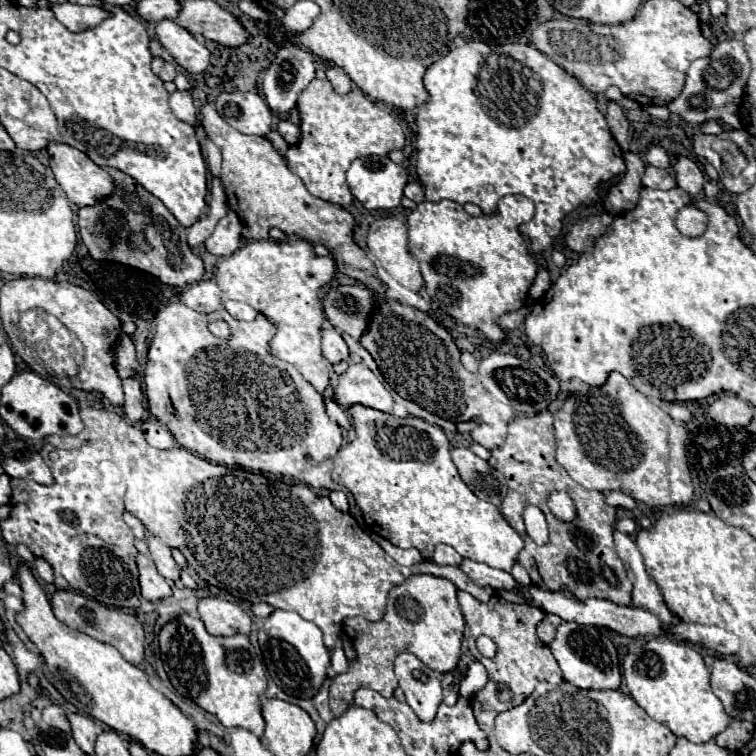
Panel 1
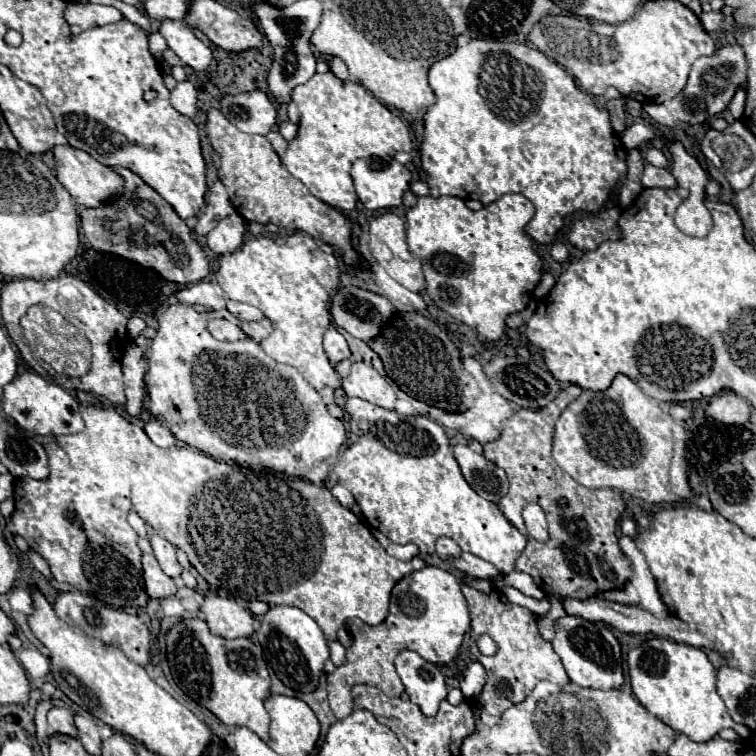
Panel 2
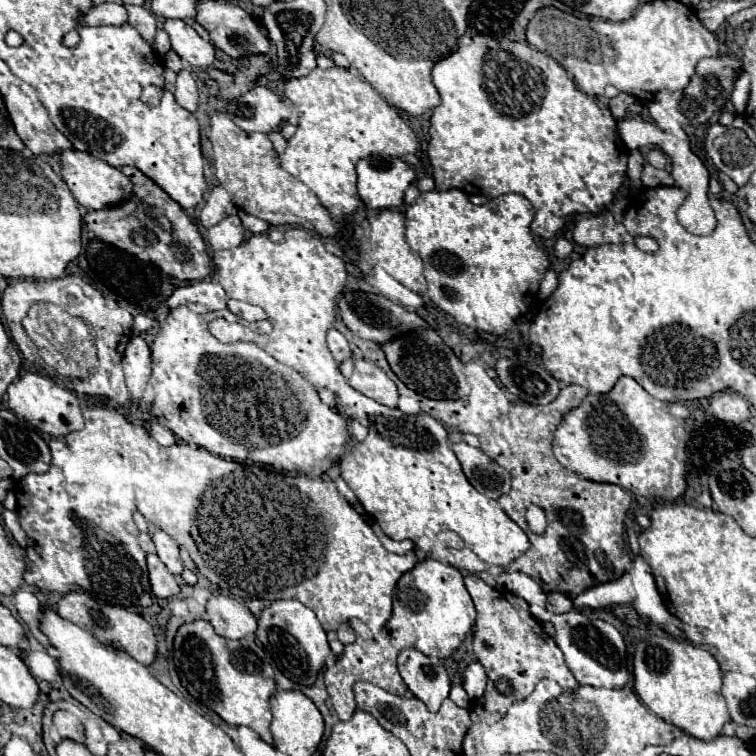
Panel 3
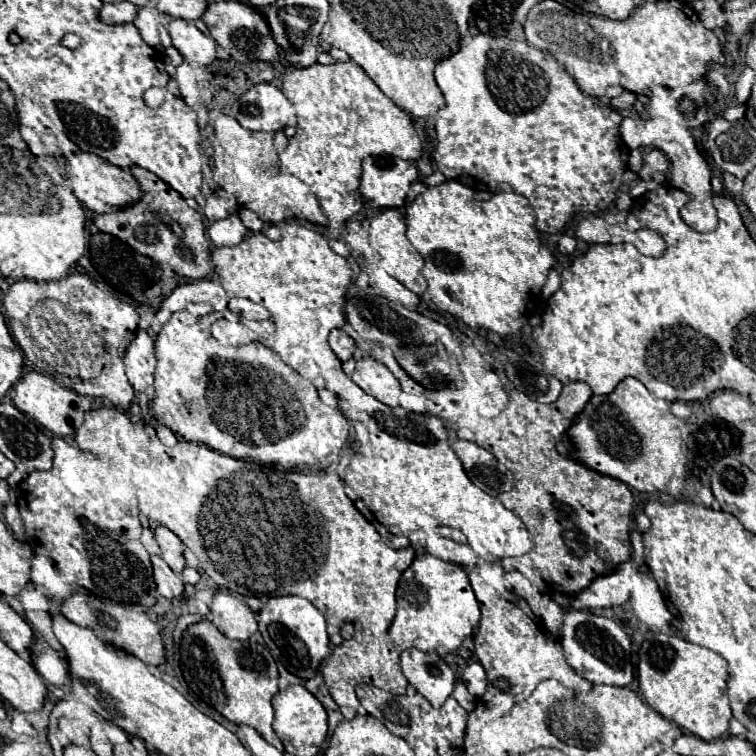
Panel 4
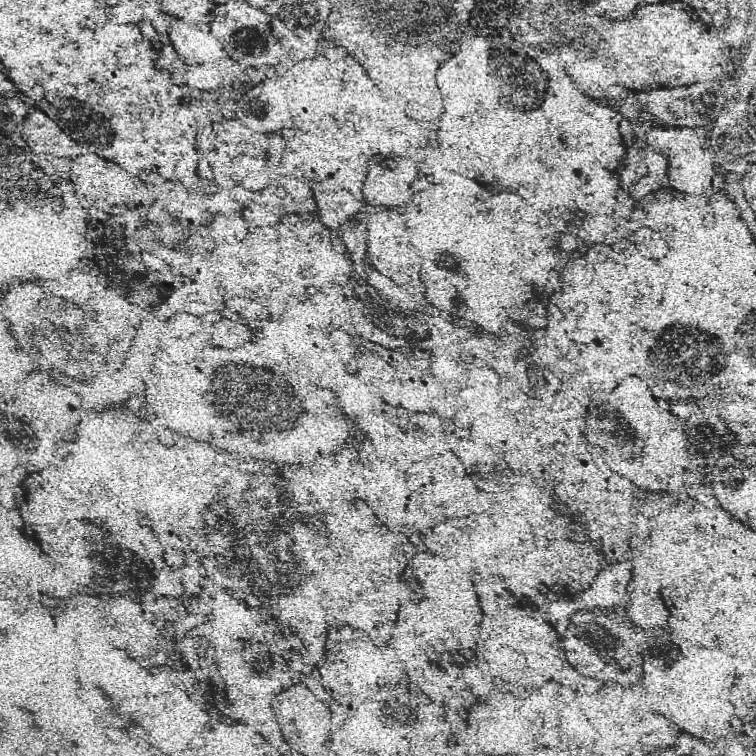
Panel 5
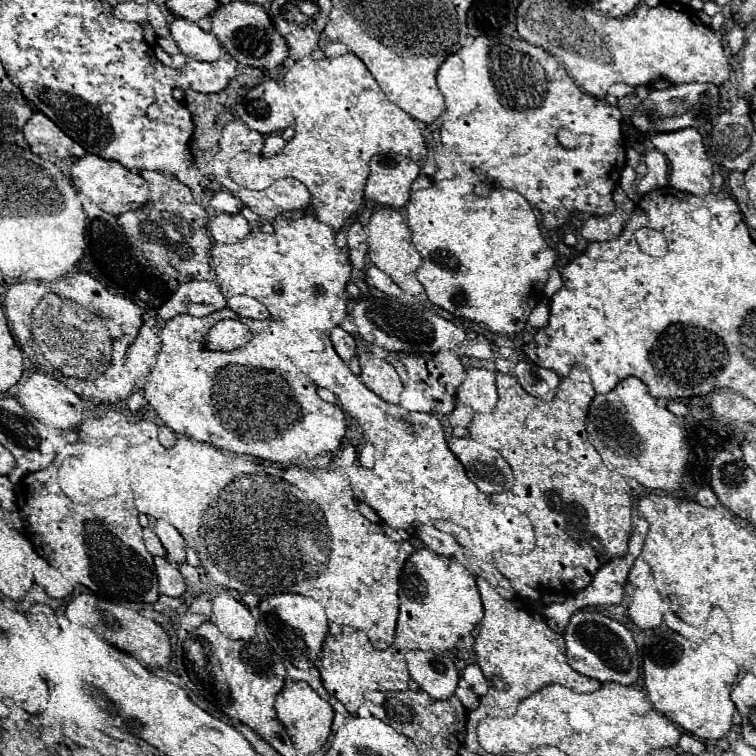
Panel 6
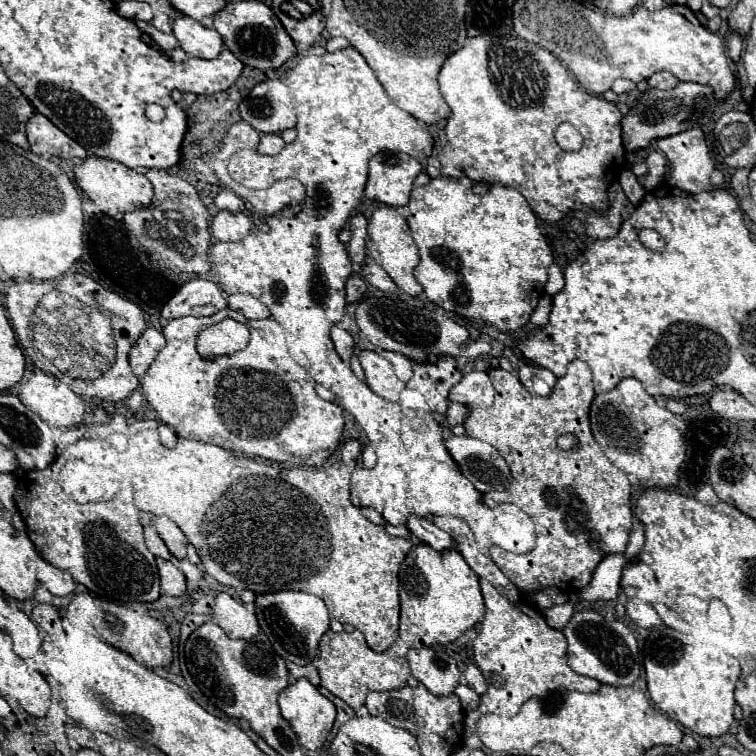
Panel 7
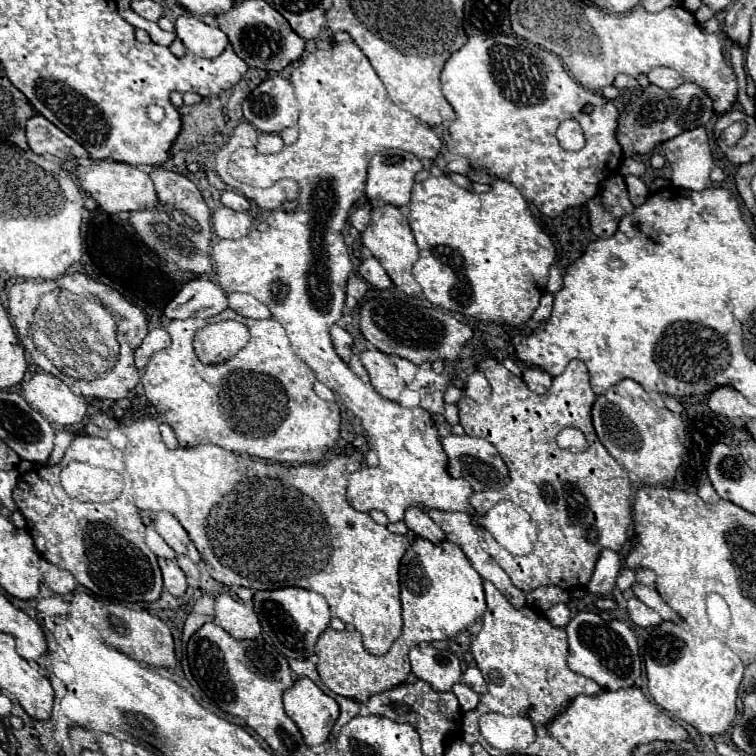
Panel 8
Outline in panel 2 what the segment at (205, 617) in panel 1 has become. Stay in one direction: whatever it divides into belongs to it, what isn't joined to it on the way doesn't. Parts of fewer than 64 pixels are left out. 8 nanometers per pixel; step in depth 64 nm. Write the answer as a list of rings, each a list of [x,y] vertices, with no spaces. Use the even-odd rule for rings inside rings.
[[[212,595],[202,604],[204,620],[210,632],[222,638],[240,638],[254,634],[254,616],[242,608],[232,597]]]

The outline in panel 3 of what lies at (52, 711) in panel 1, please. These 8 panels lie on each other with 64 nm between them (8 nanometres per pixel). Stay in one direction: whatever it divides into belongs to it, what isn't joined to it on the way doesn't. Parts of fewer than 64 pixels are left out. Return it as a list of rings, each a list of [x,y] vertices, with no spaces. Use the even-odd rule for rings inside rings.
[[[62,710],[56,712],[54,714],[54,726],[62,734],[62,738],[68,738],[68,740],[84,744],[84,740],[86,740],[86,736],[84,736],[84,724],[74,714],[62,712]]]

